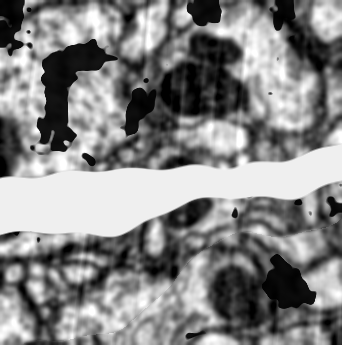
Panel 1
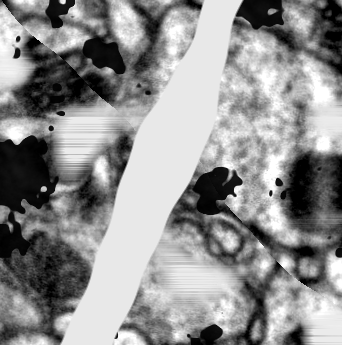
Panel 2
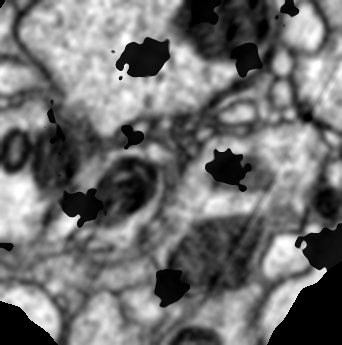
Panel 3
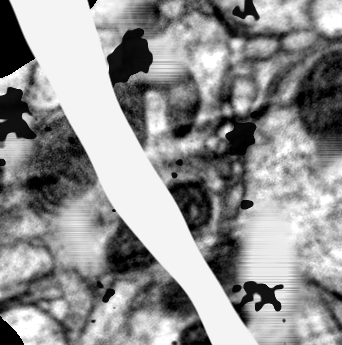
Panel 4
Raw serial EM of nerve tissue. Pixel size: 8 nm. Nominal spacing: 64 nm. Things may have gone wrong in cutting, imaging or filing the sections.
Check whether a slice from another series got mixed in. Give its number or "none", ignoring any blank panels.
none

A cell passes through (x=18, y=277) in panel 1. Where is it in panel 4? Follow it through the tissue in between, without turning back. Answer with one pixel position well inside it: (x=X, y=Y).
(x=303, y=40)

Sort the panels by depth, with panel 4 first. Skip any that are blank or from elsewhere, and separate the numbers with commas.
4, 3, 2, 1

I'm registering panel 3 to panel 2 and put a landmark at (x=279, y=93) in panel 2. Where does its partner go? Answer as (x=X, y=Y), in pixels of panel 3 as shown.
(x=112, y=7)

